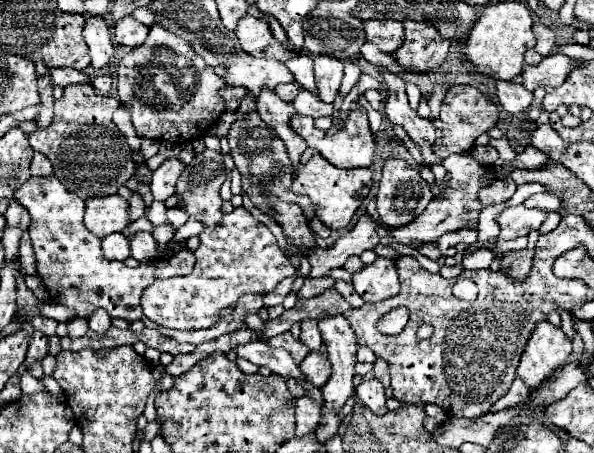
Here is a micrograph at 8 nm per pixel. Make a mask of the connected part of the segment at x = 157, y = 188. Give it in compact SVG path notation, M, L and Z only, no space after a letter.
M168 158L166 162L162 162L162 166L152 172L152 184L150 184L150 192L154 196L154 200L166 200L174 194L176 188L176 180L182 174L184 164L178 158Z

